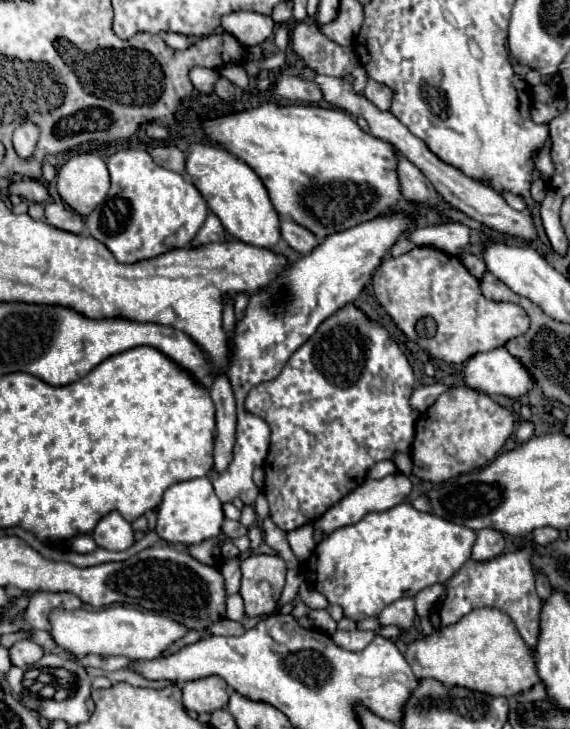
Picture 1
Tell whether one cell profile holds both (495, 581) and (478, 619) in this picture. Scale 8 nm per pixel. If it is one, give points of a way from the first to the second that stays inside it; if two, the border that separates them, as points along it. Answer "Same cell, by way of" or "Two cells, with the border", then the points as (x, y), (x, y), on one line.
Two cells, with the border (451, 624), (455, 624), (455, 622), (461, 620), (469, 612), (484, 607), (497, 608), (498, 611), (503, 612), (509, 618)

